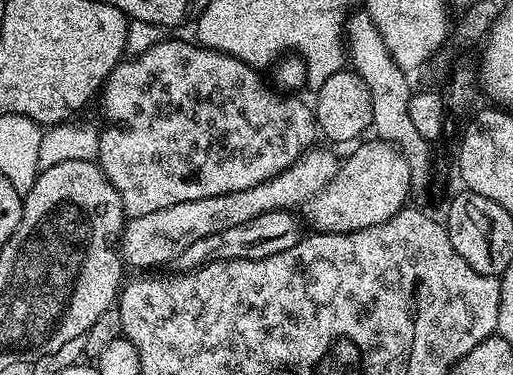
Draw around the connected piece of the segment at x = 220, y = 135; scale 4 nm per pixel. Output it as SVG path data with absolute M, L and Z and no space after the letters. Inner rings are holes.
M161 40L145 53L133 57L131 60L119 62L100 91L102 106L106 109L107 116L114 121L114 126L105 127L96 161L106 174L106 179L116 188L122 206L130 218L145 216L150 212L170 208L174 204L182 204L184 201L201 200L204 197L220 196L228 192L244 192L244 188L252 188L256 184L268 180L273 174L284 172L301 154L315 145L314 137L316 139L319 137L320 131L318 123L314 121L313 109L307 103L305 106L298 96L283 96L271 89L268 82L268 87L266 87L265 80L258 75L261 73L255 67L244 64L227 54L216 53L193 41L190 42Z

